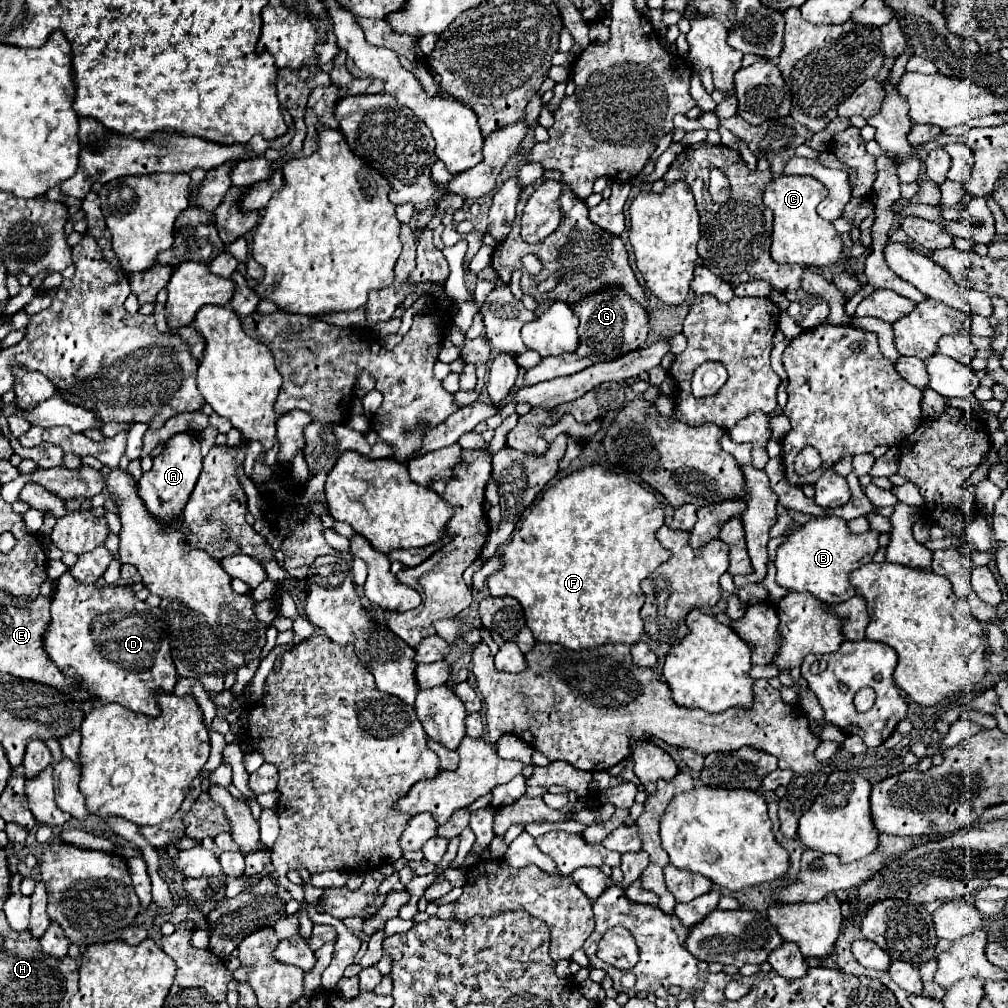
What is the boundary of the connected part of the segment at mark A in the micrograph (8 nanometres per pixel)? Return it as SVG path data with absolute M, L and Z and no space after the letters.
M176 433L164 443L162 453L154 457L152 469L140 477L138 493L146 503L148 511L154 517L160 517L162 523L168 523L170 517L178 519L178 515L182 515L182 509L198 481L200 471L202 471L202 455L198 437L194 433Z

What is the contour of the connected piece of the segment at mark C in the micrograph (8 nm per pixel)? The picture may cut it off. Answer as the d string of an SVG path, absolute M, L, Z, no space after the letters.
M780 175L774 181L770 181L770 185L766 185L766 189L764 189L764 205L768 209L772 209L772 213L774 213L770 257L776 263L798 263L798 265L808 265L808 267L826 267L826 265L832 265L832 263L838 261L838 257L842 253L842 241L838 239L838 233L832 227L832 223L824 221L816 213L818 203L826 195L828 195L826 187L820 181L816 181L814 177L808 177L808 175Z

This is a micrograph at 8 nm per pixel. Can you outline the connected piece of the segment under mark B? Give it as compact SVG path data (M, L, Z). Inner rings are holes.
M800 527L790 533L776 551L776 583L784 589L810 593L818 601L836 605L856 595L848 581L848 573L868 561L878 551L878 533L866 531L854 535L848 527Z

